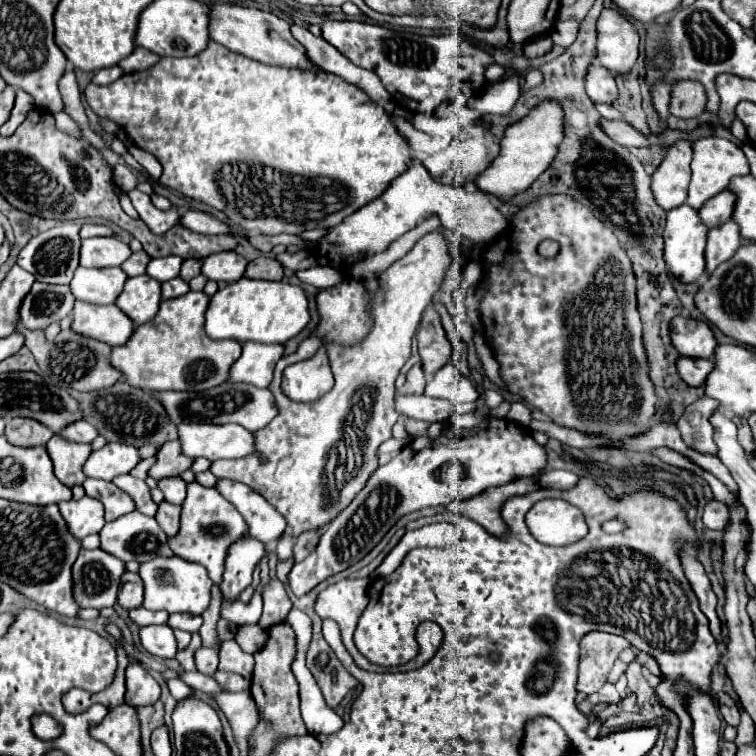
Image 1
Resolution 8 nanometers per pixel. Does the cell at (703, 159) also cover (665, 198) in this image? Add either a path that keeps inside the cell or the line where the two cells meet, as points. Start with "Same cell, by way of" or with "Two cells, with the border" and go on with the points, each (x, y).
Two cells, with the border (685, 204), (688, 196), (689, 184), (691, 181), (691, 162), (693, 159), (692, 142)

